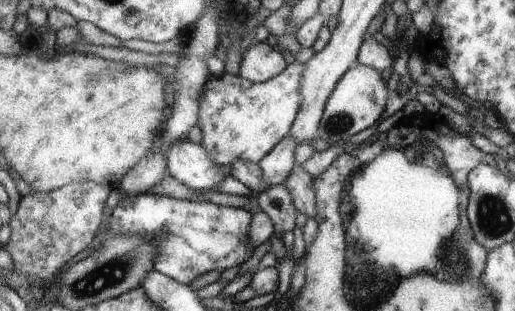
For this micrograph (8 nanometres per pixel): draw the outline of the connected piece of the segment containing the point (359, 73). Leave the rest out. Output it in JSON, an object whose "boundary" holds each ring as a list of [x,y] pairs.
{"boundary":[[[360,63],[352,67],[330,95],[321,120],[319,137],[327,142],[332,140],[332,142],[346,144],[354,134],[376,124],[382,118],[382,114],[387,112],[386,104],[388,104],[390,90],[386,81],[380,71],[373,66]]]}

